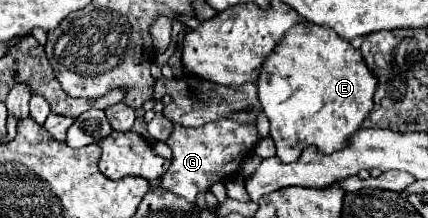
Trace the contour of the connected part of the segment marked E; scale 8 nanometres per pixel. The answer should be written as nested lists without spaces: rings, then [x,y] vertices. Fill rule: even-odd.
[[[302,24],[290,30],[276,46],[274,54],[262,64],[258,78],[258,98],[270,120],[270,138],[276,144],[276,156],[282,162],[296,162],[308,146],[314,146],[322,154],[332,154],[346,148],[350,144],[350,136],[360,130],[364,118],[374,108],[374,90],[374,74],[370,74],[360,50],[356,50],[348,40],[342,40],[338,34],[314,24]]]

